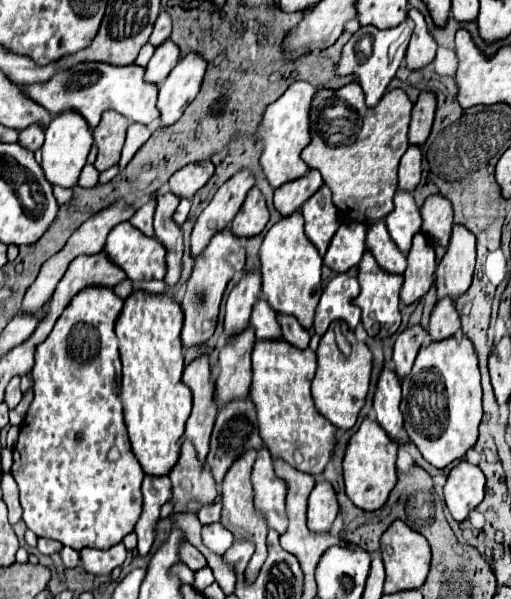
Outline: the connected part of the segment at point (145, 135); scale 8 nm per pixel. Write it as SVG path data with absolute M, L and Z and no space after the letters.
M129 125L129 131L127 131L127 141L125 141L125 147L123 147L123 153L121 153L121 161L119 161L119 171L125 169L125 165L133 159L133 155L143 147L143 143L151 137L151 131L149 127L145 125Z

